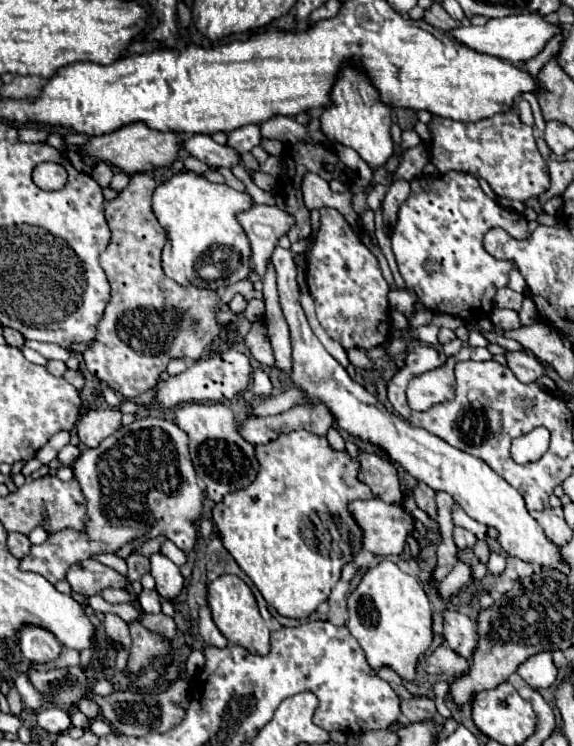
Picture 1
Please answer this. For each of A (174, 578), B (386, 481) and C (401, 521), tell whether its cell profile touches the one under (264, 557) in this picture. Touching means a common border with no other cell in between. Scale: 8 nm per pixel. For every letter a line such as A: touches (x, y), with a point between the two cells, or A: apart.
A: apart
B: touches (357, 473)
C: touches (354, 520)

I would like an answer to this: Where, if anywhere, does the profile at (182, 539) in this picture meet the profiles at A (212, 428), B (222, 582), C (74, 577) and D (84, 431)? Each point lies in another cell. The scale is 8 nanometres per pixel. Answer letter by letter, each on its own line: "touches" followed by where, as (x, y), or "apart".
A: touches (189, 453)
B: apart
C: touches (73, 563)
D: touches (102, 440)

